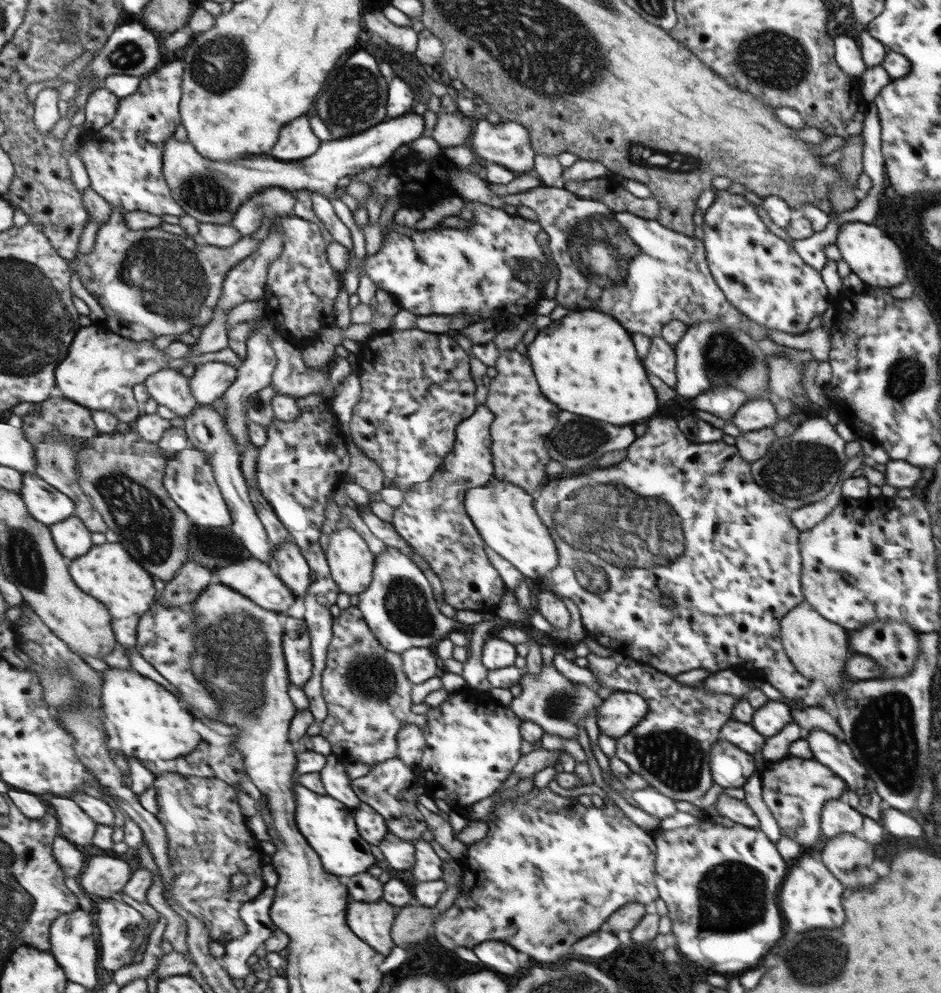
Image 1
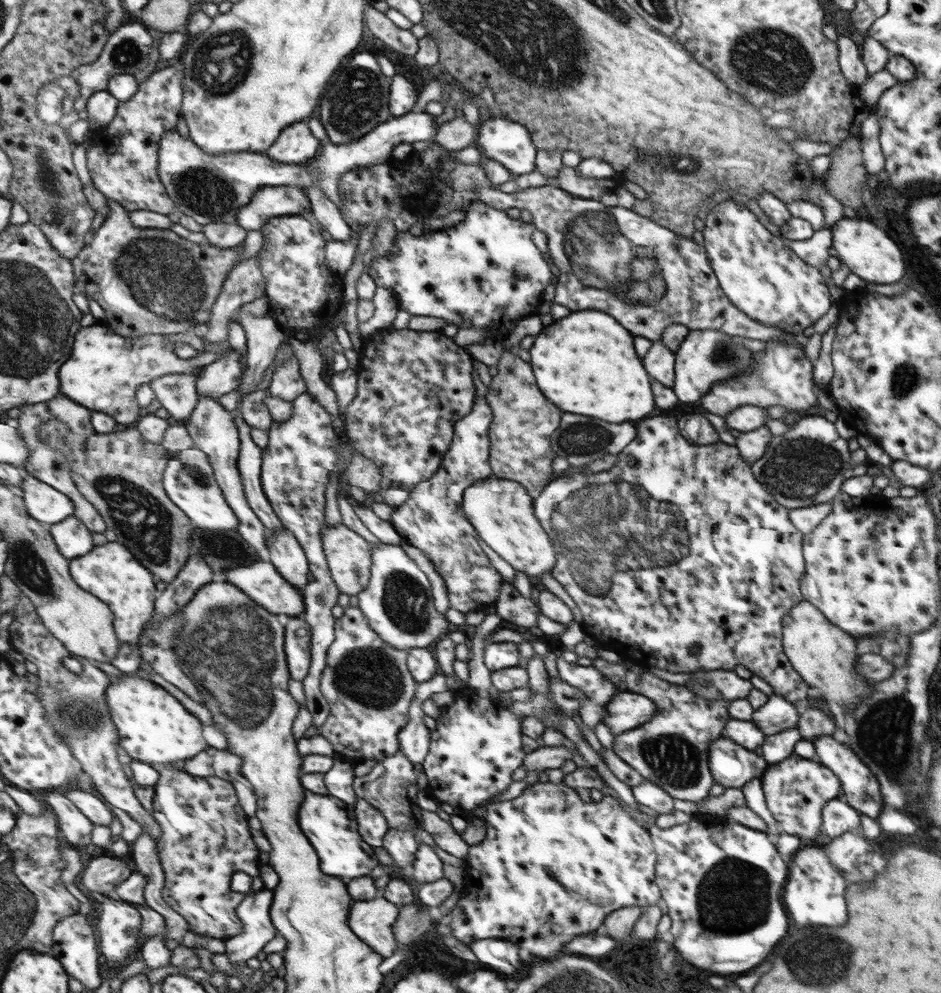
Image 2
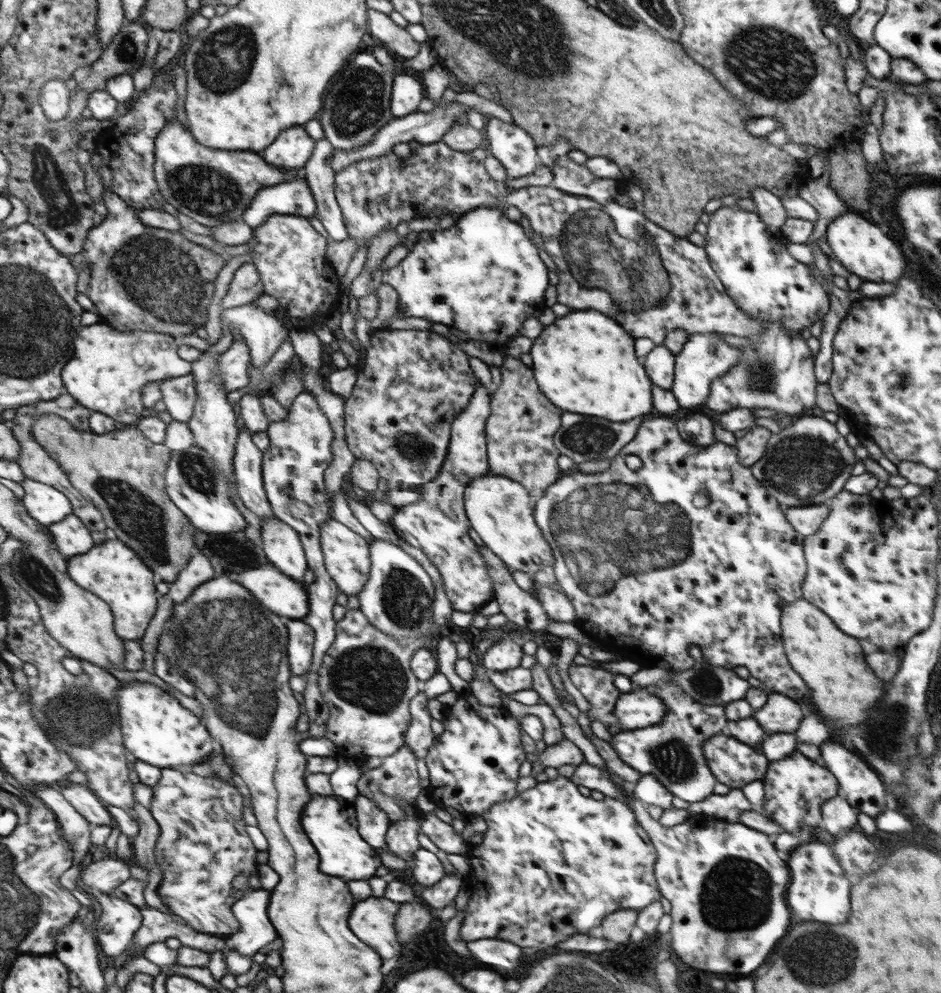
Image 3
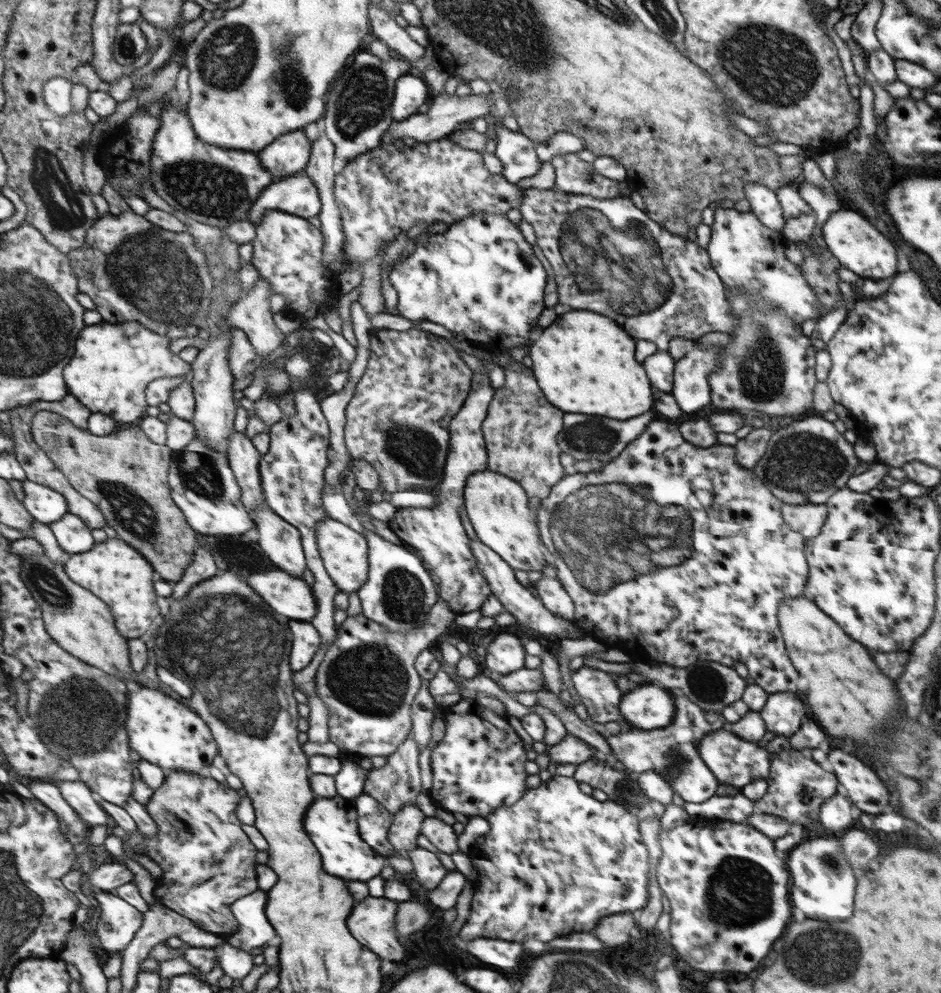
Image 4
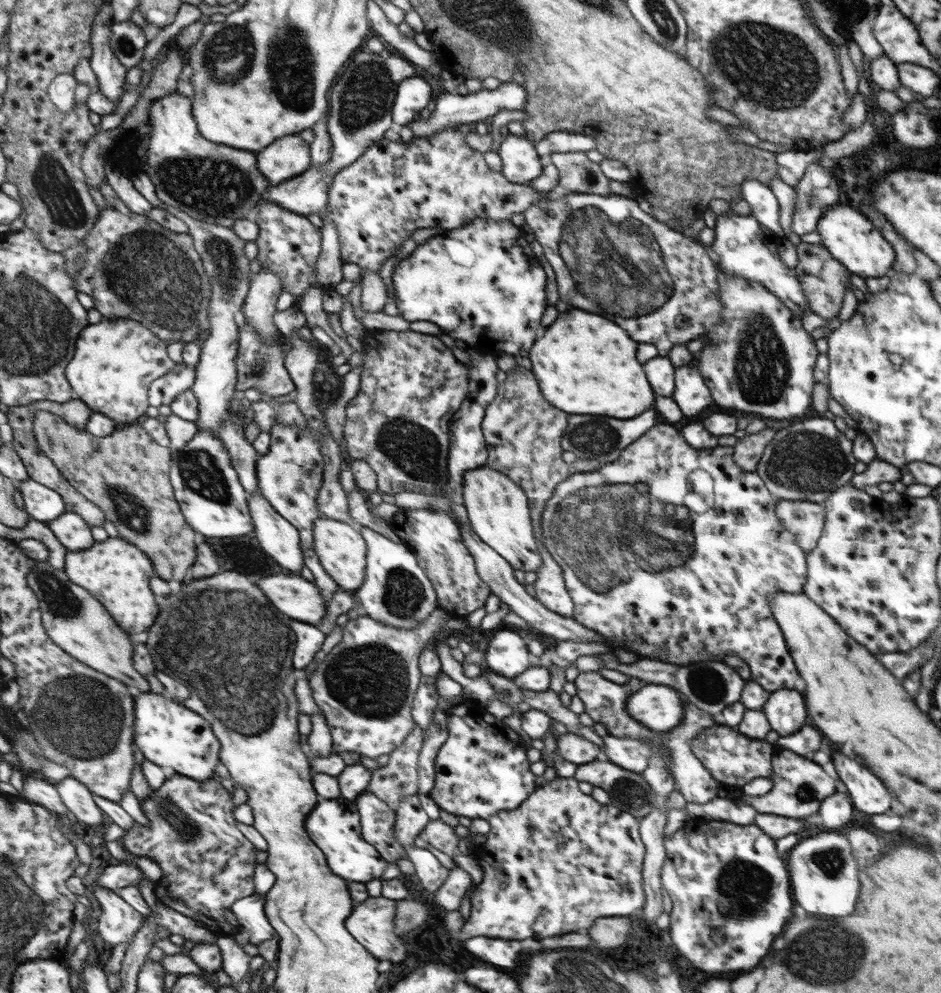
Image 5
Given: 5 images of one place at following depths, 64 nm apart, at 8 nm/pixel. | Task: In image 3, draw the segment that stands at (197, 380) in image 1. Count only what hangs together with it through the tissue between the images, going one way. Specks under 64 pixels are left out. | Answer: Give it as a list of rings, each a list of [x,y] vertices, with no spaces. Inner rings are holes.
[[[233,341],[233,344],[219,358],[221,378],[226,386],[225,392],[250,387],[249,368],[251,368],[251,354],[247,342]]]

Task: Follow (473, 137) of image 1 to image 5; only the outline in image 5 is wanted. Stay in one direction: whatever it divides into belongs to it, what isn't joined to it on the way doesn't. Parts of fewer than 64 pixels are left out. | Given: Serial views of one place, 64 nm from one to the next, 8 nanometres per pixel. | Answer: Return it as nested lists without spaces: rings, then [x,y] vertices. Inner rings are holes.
[[[525,136],[501,137],[496,153],[502,164],[499,171],[510,182],[525,185],[541,174],[544,161],[536,153],[534,143]]]

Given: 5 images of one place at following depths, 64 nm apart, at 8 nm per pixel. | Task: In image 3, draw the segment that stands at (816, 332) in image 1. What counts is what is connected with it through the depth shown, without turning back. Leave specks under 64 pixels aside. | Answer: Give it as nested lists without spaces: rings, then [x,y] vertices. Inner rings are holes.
[[[550,186],[517,189],[496,201],[499,210],[504,212],[508,206],[515,206],[529,221],[537,242],[554,269],[554,278],[557,278],[557,302],[563,306],[569,306],[573,310],[597,310],[605,316],[615,316],[617,324],[631,337],[647,338],[656,346],[662,346],[665,335],[673,329],[683,330],[688,338],[695,334],[718,333],[746,339],[749,336],[759,336],[763,332],[763,323],[743,313],[734,300],[727,296],[721,281],[710,267],[704,247],[693,245],[687,238],[671,234],[634,208],[621,208],[617,204],[601,206],[590,198],[575,196]]]

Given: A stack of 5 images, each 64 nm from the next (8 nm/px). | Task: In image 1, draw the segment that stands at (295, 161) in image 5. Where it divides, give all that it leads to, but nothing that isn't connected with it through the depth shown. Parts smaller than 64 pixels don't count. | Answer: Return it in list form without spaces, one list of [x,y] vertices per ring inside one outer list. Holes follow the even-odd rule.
[[[300,116],[282,129],[271,156],[285,162],[303,160],[313,156],[321,146],[322,140],[314,134],[310,117]]]

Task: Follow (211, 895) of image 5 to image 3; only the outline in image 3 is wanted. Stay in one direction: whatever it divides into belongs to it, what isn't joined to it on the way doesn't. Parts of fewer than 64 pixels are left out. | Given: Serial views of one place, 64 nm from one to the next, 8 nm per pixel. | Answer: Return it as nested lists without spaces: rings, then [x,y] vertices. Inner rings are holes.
[[[162,769],[162,780],[154,786],[154,799],[149,809],[160,826],[155,856],[164,873],[161,888],[158,890],[163,902],[173,913],[181,915],[199,932],[227,938],[241,930],[241,923],[234,915],[234,906],[248,891],[261,890],[262,878],[259,877],[259,848],[251,839],[247,816],[243,816],[243,796],[229,780],[211,776],[203,777],[191,773],[188,769]],[[237,876],[248,880],[247,891],[233,888]]]

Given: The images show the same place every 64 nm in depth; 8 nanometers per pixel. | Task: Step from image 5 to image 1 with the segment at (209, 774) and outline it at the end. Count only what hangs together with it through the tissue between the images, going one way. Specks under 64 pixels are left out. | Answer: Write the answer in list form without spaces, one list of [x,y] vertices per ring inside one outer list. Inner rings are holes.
[[[109,667],[103,671],[104,685],[102,688],[102,708],[106,719],[118,730],[122,746],[119,751],[126,758],[135,757],[139,760],[173,760],[180,756],[190,755],[203,741],[201,734],[193,728],[195,717],[181,703],[181,698],[165,688],[151,677],[143,676],[136,670]]]

